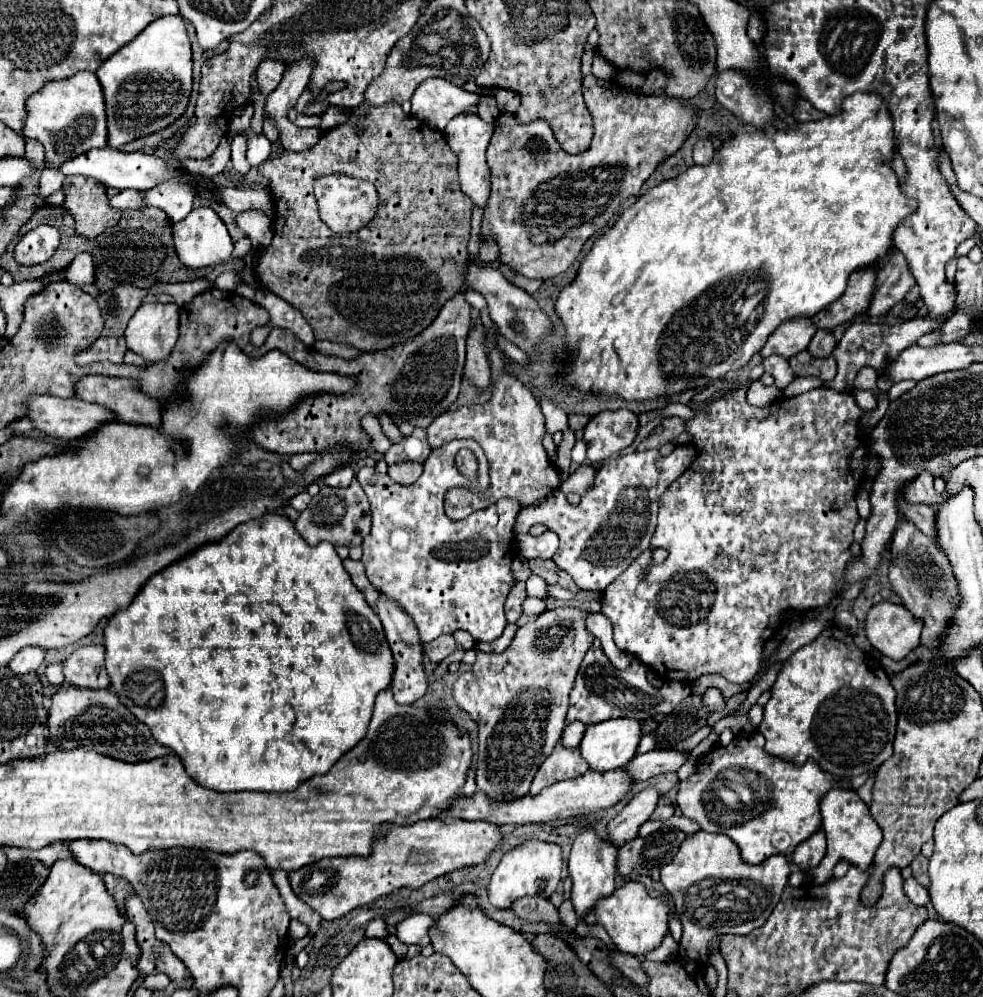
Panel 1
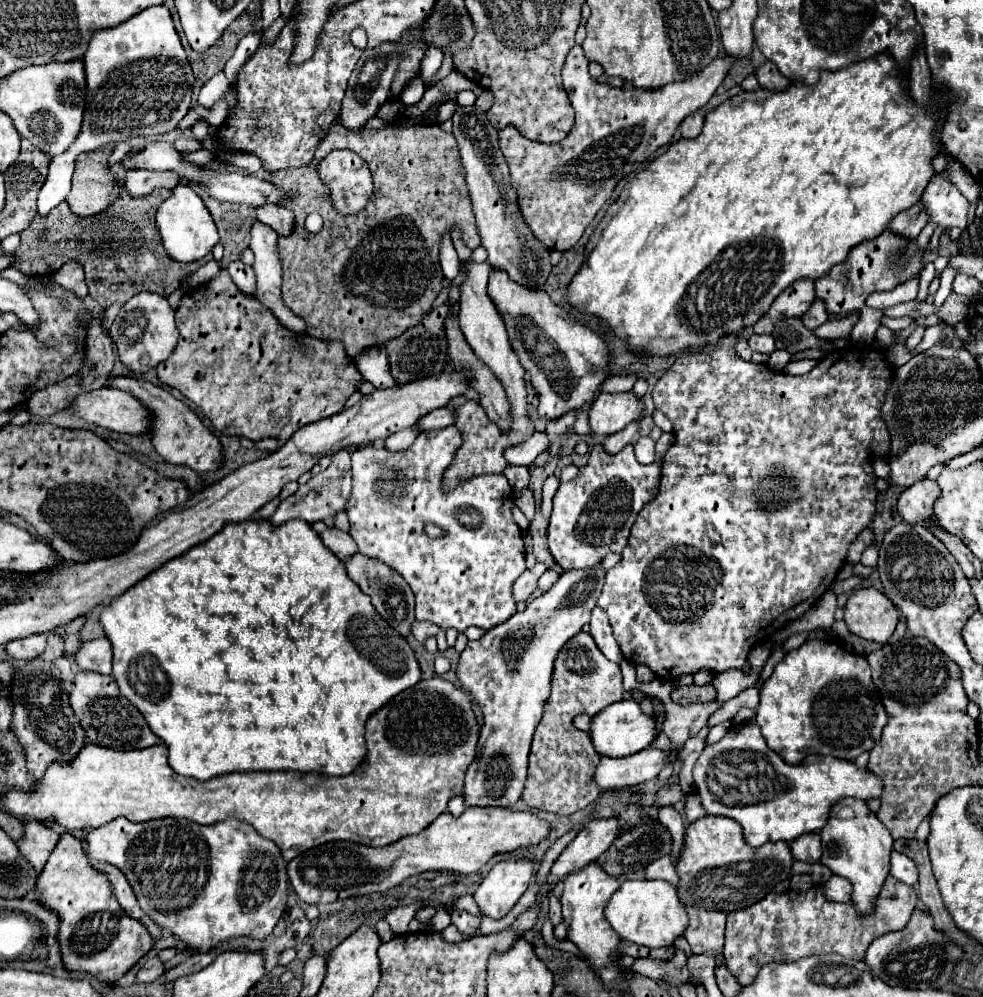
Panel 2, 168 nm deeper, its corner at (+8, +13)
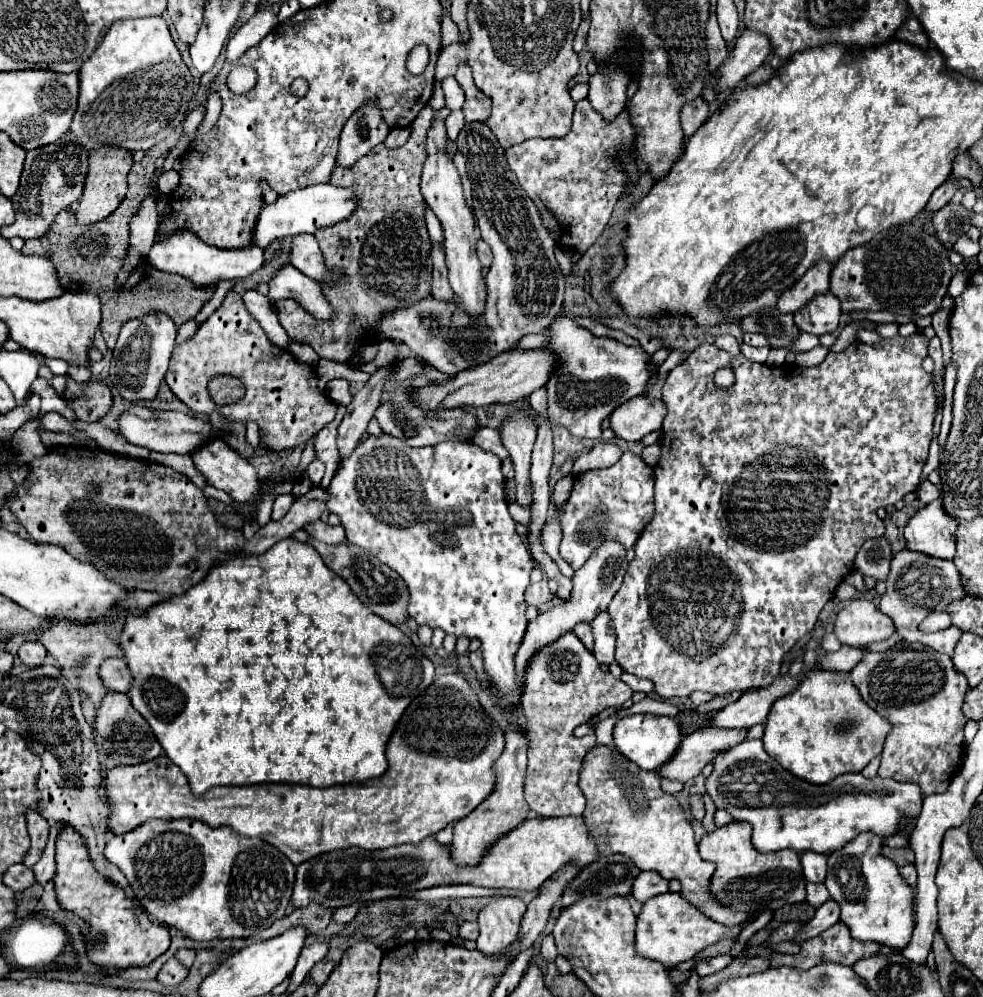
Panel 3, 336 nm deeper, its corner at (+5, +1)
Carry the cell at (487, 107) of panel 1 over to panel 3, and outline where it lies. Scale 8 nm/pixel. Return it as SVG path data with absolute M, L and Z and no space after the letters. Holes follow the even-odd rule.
M448 76L442 80L442 88L444 88L444 96L446 106L450 110L460 110L464 104L464 92L460 88L460 84L456 82L454 76Z

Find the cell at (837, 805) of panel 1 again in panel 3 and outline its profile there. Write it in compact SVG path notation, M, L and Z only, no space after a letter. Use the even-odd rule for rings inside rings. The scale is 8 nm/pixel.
M862 832L840 852L828 854L826 888L840 904L840 922L850 928L852 938L880 942L902 952L914 932L914 892L904 884L898 866L880 854L882 840L872 832Z

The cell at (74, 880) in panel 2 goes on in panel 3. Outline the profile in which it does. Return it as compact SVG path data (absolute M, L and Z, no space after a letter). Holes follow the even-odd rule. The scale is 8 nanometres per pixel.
M64 826L56 838L56 876L54 888L58 902L64 910L78 914L90 924L88 956L102 968L130 968L130 966L148 966L152 960L162 956L170 948L170 930L168 926L154 922L136 904L134 898L126 894L124 888L112 884L108 878L96 872L84 838L72 828Z

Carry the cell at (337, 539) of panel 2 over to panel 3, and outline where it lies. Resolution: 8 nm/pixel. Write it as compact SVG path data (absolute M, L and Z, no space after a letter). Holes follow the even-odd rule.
M314 520L312 524L306 524L304 530L306 530L312 538L322 540L322 542L326 542L326 544L340 544L342 540L346 540L342 526L330 526L330 524L322 522L322 520Z

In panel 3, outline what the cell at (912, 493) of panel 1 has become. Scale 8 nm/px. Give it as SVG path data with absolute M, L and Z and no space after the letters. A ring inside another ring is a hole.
M936 500L910 518L904 538L914 552L952 560L956 554L956 520L942 510L942 500Z

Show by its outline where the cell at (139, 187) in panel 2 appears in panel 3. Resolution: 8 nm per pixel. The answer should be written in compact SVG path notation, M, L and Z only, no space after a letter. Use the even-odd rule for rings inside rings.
M168 170L168 172L164 172L160 178L158 178L158 188L160 188L160 192L162 194L170 194L170 192L174 192L176 188L178 188L178 184L180 184L180 174L178 174L178 170Z

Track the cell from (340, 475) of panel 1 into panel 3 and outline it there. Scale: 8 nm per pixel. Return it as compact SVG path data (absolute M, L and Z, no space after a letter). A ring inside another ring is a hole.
M318 458L312 460L312 462L308 464L308 468L306 468L306 474L312 478L314 484L318 484L318 482L322 480L322 476L324 476L324 464L322 464Z

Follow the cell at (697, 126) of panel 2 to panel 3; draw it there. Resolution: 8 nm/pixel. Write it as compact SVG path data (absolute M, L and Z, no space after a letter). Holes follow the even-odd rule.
M698 96L698 100L692 100L688 104L682 106L680 110L680 118L682 118L682 130L688 136L692 136L708 118L708 104L702 96Z

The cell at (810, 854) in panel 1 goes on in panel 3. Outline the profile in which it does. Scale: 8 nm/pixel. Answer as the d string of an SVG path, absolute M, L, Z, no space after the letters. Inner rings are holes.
M804 852L800 856L804 874L808 882L824 882L826 878L826 854L816 854L816 852Z

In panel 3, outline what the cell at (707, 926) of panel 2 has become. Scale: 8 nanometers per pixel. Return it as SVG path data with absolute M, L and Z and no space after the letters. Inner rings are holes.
M640 872L640 876L636 876L634 884L632 884L632 896L644 904L646 900L666 894L668 892L668 880L664 880L660 874L656 872Z

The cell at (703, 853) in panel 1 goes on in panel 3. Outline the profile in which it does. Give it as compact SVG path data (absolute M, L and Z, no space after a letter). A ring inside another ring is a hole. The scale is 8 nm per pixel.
M732 822L704 834L700 840L700 856L716 864L712 876L712 894L722 906L740 912L748 910L776 910L784 904L806 900L806 876L800 866L800 856L794 850L780 850L772 854L756 852L752 846L752 826L746 822Z

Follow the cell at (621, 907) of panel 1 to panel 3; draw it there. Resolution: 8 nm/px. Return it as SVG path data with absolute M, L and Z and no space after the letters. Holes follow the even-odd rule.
M662 894L656 896L652 900L648 900L642 906L642 912L638 916L638 930L636 930L636 950L638 954L656 960L664 966L676 966L682 962L692 960L698 952L702 952L706 946L726 938L726 936L734 936L740 934L746 926L752 923L758 914L753 918L732 928L726 928L722 924L716 924L714 920L710 920L708 916L704 916L696 906L692 906L686 898L682 898L680 894Z

